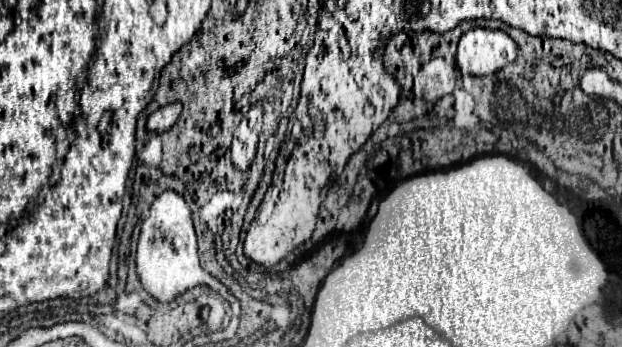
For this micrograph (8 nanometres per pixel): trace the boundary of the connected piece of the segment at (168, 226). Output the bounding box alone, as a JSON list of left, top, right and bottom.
[136,191,203,303]

